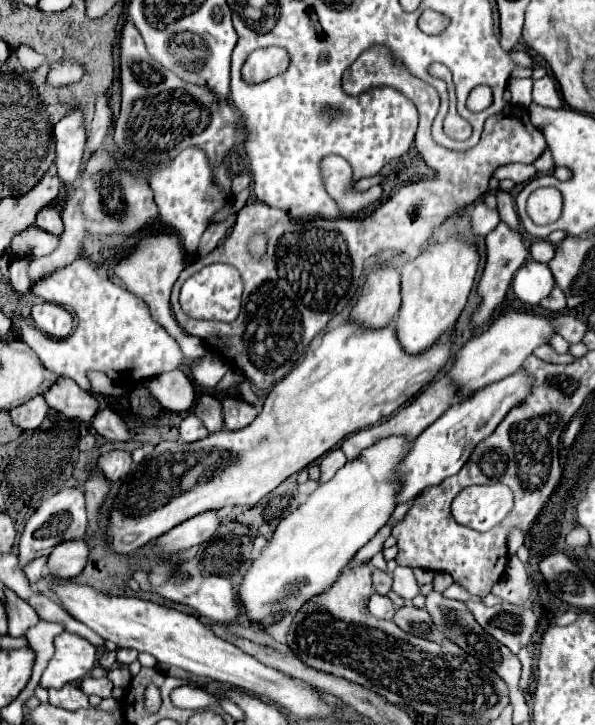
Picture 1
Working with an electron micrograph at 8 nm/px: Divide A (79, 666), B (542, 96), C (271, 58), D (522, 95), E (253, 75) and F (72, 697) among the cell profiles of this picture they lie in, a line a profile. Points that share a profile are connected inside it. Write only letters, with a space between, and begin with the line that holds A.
A
B
C E
D
F

